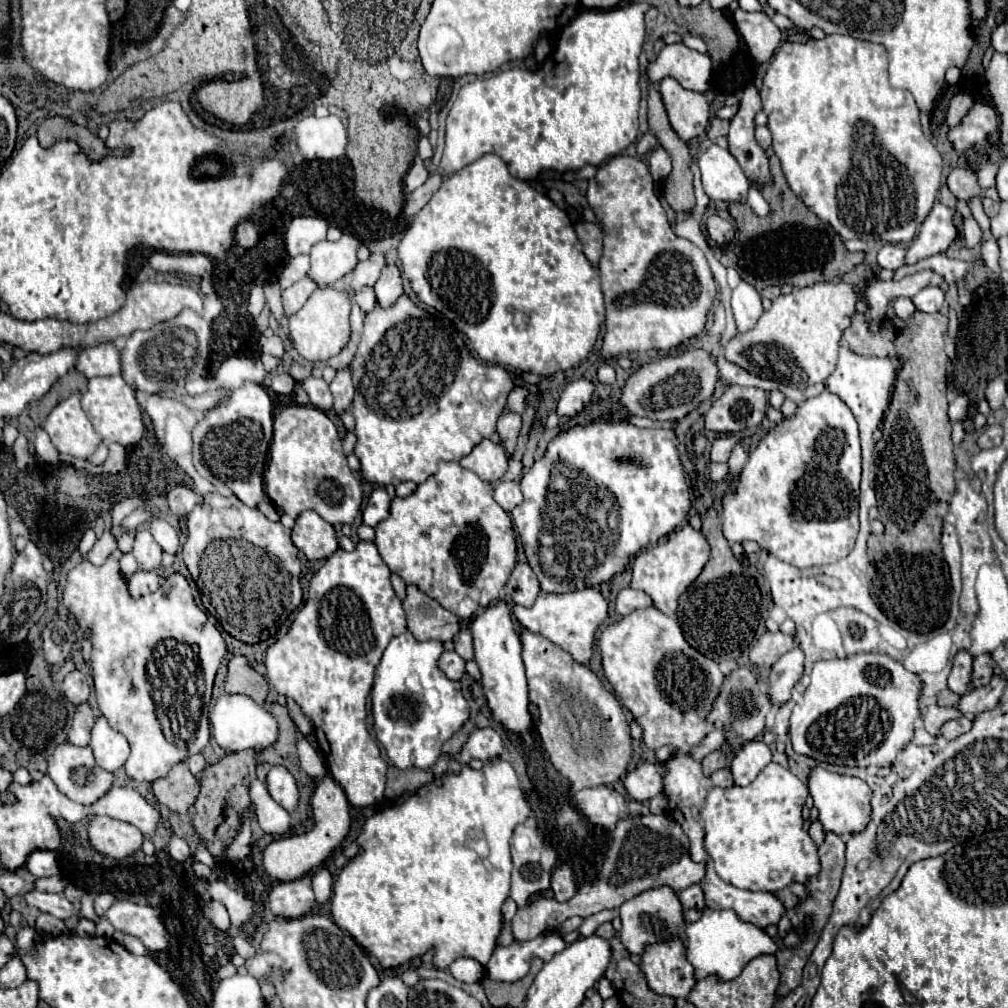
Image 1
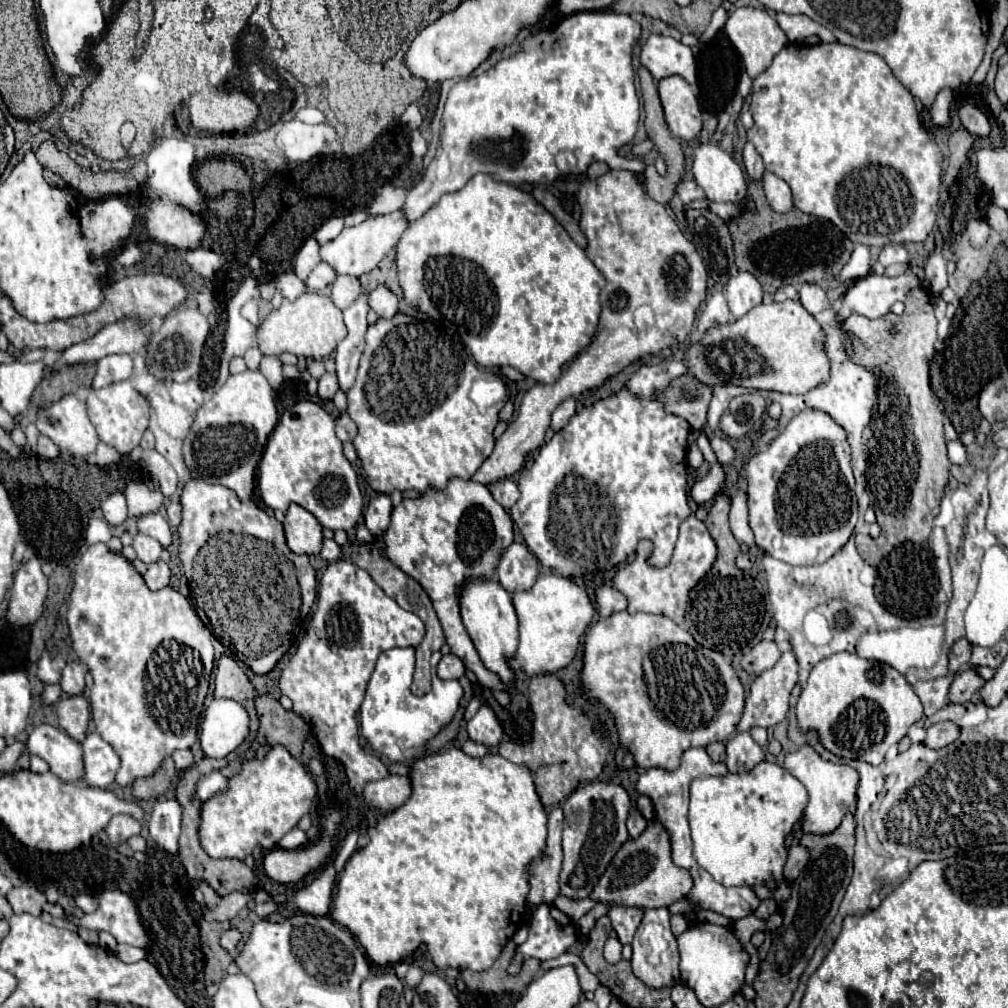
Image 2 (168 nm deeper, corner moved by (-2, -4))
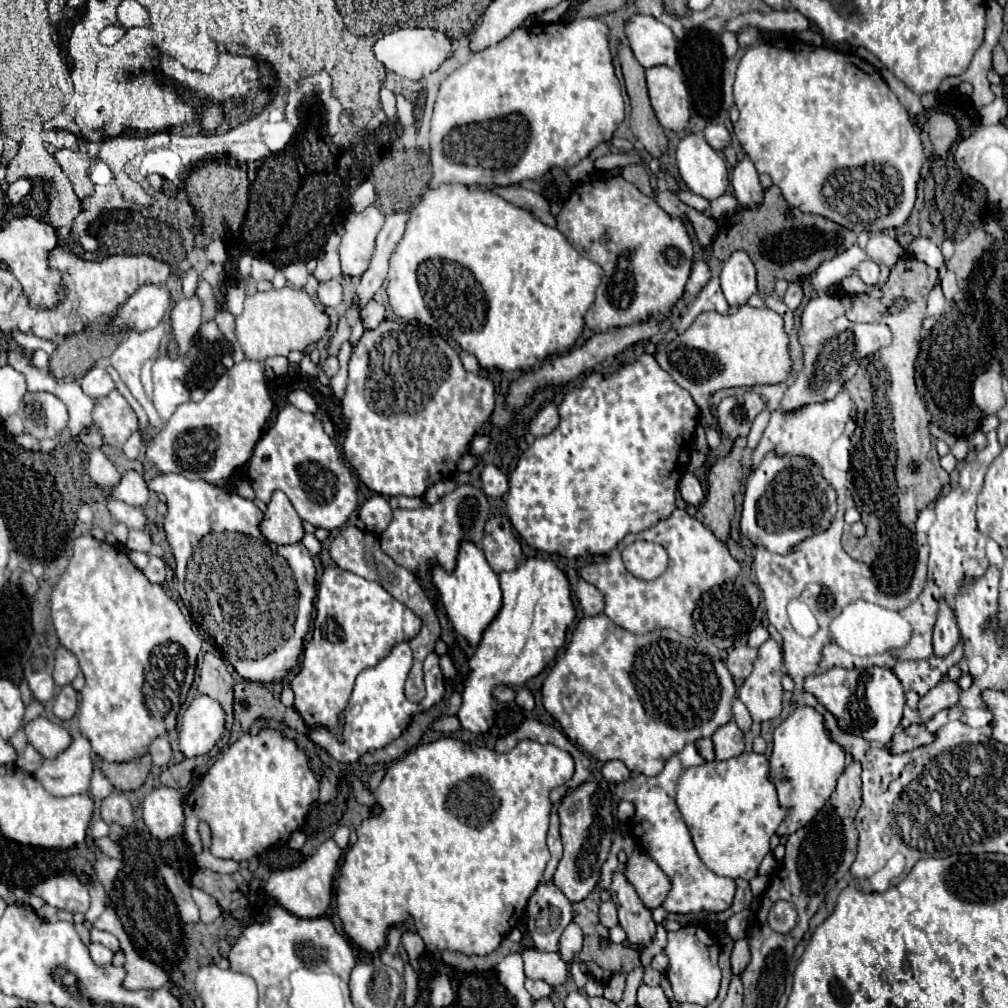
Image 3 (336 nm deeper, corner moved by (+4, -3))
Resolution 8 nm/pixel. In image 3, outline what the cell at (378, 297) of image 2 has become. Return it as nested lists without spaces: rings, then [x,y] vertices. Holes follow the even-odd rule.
[[[370,300],[364,308],[362,308],[362,314],[360,314],[360,320],[364,324],[366,330],[374,330],[378,328],[378,324],[384,320],[384,306]]]

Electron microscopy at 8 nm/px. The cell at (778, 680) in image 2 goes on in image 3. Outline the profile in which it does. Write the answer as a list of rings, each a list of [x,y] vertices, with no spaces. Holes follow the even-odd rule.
[[[768,638],[752,664],[750,676],[738,690],[738,698],[748,708],[754,722],[764,722],[780,716],[782,710],[782,648]]]

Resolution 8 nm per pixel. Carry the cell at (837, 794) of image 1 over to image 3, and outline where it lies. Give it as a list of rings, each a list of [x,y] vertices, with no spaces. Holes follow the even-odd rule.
[[[796,706],[776,728],[772,736],[772,754],[768,760],[770,780],[778,790],[780,806],[786,808],[786,818],[778,826],[778,836],[790,836],[816,816],[824,800],[836,788],[836,776],[844,770],[846,754],[826,730],[824,716],[810,706]]]

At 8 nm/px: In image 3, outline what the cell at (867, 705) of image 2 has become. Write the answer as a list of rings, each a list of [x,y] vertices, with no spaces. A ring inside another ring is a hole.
[[[834,668],[828,676],[808,676],[800,692],[812,692],[836,718],[842,730],[856,732],[866,740],[888,744],[896,726],[902,720],[902,708],[906,704],[900,680],[890,668],[864,668],[864,670],[842,670]]]

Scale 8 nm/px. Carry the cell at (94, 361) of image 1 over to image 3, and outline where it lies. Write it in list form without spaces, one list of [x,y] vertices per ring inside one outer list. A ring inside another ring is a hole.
[[[94,366],[86,372],[86,376],[82,376],[82,390],[88,396],[106,396],[114,390],[114,380],[110,378],[110,374],[102,368],[102,366]]]

